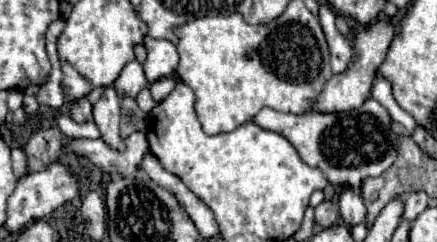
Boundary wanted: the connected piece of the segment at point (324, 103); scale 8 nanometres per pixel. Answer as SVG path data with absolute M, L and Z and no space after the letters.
M380 18L380 20L376 20L364 28L358 28L358 32L354 36L354 50L356 50L354 70L346 70L338 76L332 76L328 80L328 84L324 86L324 90L320 92L320 96L314 104L314 110L318 110L318 112L342 112L348 108L358 108L370 96L372 82L376 78L376 68L380 66L380 62L386 56L386 50L388 50L388 44L392 42L394 30L396 28L394 28L394 22L390 18Z

